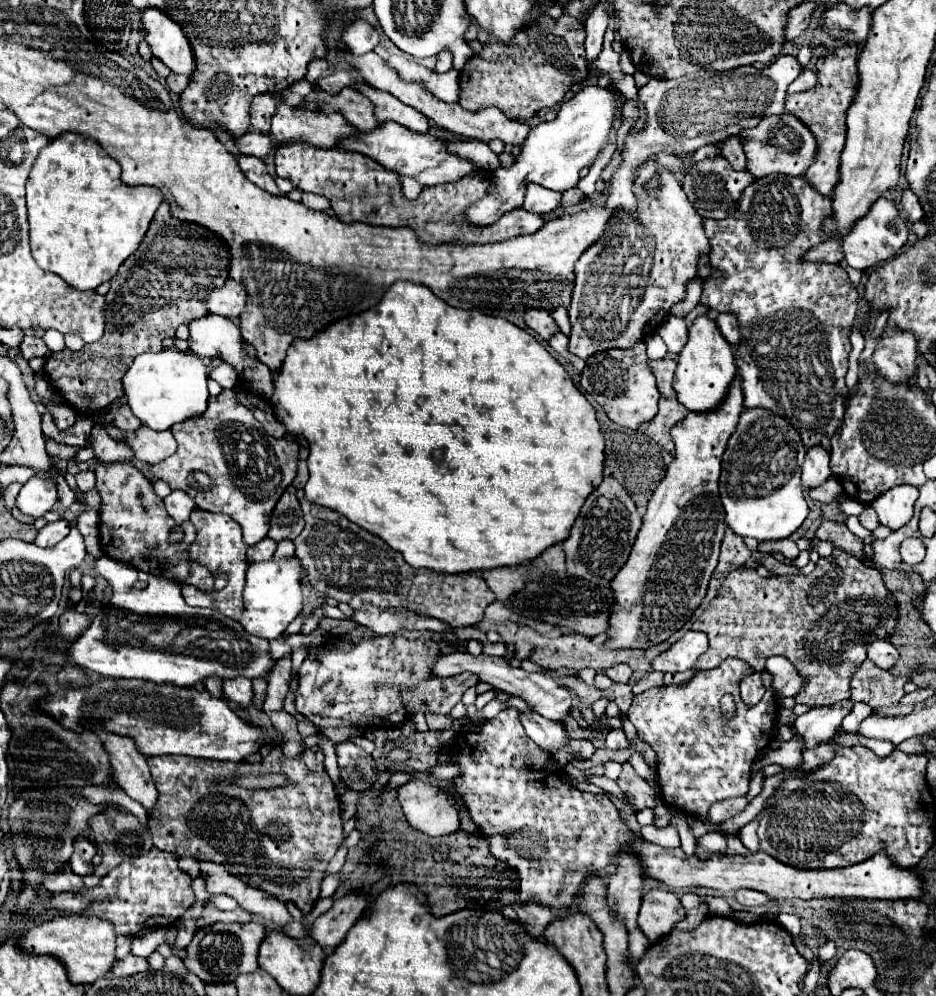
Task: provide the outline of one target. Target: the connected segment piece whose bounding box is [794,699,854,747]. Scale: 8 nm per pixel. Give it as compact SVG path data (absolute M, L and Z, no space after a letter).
M844 699L844 701L838 701L834 705L814 707L808 713L800 715L796 719L794 727L804 737L808 747L816 747L834 735L834 731L840 727L842 719L850 713L852 705L854 703L850 699Z

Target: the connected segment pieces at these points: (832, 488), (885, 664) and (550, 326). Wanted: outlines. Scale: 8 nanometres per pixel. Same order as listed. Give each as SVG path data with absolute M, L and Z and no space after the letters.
M830 477L822 487L816 487L816 489L808 491L808 497L816 499L820 503L832 503L840 495L842 495L842 485L840 485L840 481L836 477Z
M876 639L870 643L870 647L866 647L866 655L882 669L890 669L898 661L898 651L888 639Z
M532 309L532 311L526 311L524 313L524 323L528 329L532 329L536 335L540 335L544 341L550 339L550 335L554 335L556 331L560 331L554 323L554 319L546 313L546 311L538 311L538 309Z

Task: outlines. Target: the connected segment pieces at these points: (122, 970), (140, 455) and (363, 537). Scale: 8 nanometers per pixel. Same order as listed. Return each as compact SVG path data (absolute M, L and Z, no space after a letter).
M126 955L124 959L116 961L112 967L114 977L130 977L140 971L148 971L148 961L142 957L134 957L134 955Z
M104 423L100 427L104 427L106 433L114 441L126 443L134 451L134 457L138 461L144 461L150 465L164 461L166 457L170 457L176 451L176 439L170 431L154 431L146 425L142 425L132 435L120 435L120 431L116 427L108 429L108 425L104 425Z
M320 507L320 513L304 513L304 519L306 529L294 539L296 557L306 571L306 579L322 597L348 603L352 609L364 605L382 609L404 607L440 619L450 627L470 627L480 623L484 609L496 601L486 581L476 573L440 575L426 569L414 569L380 537L364 531L332 509Z

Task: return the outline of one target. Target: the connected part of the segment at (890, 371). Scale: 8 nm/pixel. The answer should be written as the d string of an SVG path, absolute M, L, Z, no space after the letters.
M886 327L878 339L872 361L880 375L892 383L908 383L916 373L918 349L910 331Z

